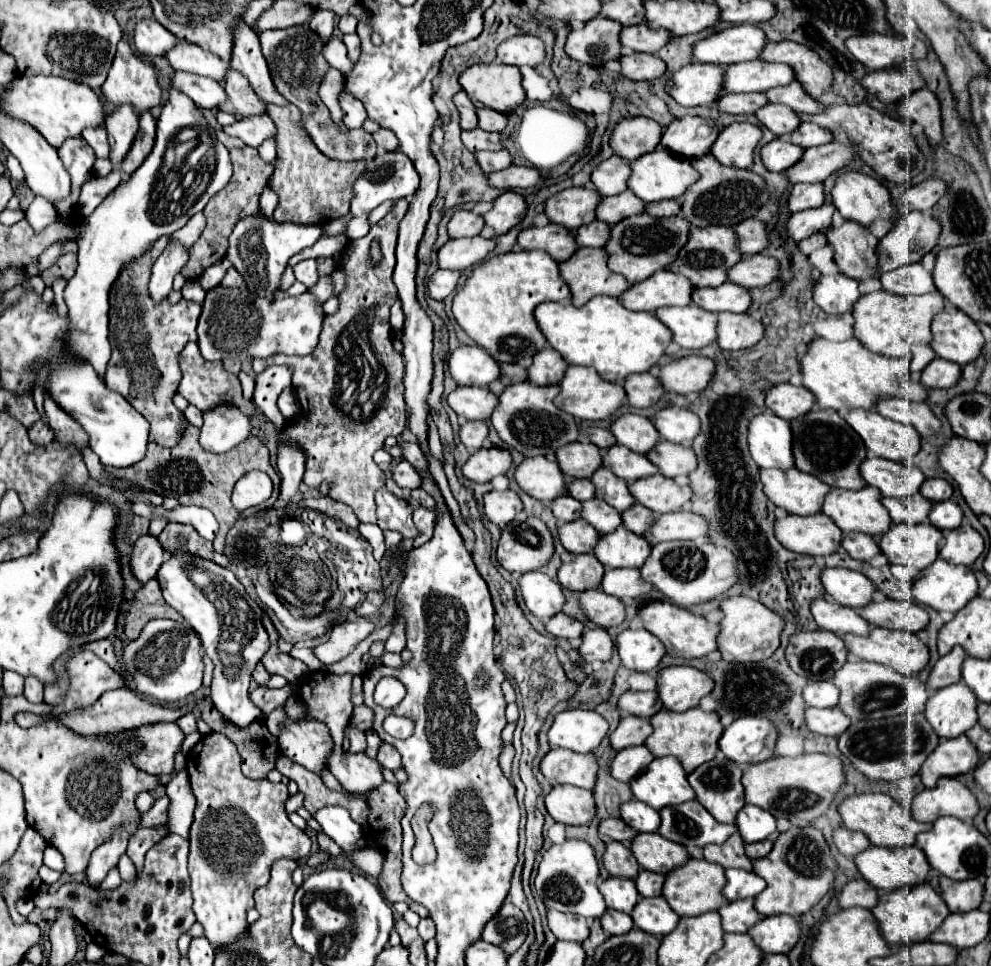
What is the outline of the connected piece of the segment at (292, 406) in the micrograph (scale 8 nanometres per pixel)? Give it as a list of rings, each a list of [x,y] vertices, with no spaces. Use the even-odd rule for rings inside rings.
[[[285,388],[277,400],[279,412],[285,416],[285,420],[293,420],[299,414],[299,404],[295,400],[295,392],[293,388]]]

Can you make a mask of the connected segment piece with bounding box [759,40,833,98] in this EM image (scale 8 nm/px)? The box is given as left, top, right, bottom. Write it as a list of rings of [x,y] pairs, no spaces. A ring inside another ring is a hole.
[[[789,40],[767,42],[759,54],[759,60],[783,62],[791,66],[791,70],[797,74],[795,80],[803,86],[807,94],[811,94],[811,98],[817,98],[821,92],[831,88],[831,68],[807,46]]]

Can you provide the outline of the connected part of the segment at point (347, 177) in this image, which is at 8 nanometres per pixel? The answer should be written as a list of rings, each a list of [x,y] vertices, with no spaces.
[[[263,102],[267,104],[267,110],[271,110],[269,118],[273,120],[275,128],[277,128],[277,160],[275,160],[275,172],[273,172],[273,180],[271,180],[271,188],[275,190],[275,194],[279,196],[279,204],[275,208],[273,218],[277,222],[299,222],[299,224],[327,224],[331,220],[337,220],[345,214],[349,214],[349,202],[351,202],[351,186],[357,180],[357,176],[365,170],[365,162],[337,162],[331,160],[327,156],[323,156],[315,144],[311,142],[311,138],[307,138],[307,132],[301,128],[299,124],[299,110],[293,104],[285,104],[285,106],[275,106],[271,102]]]

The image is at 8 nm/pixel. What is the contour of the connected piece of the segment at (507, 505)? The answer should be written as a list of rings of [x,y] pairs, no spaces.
[[[505,490],[505,492],[487,492],[483,496],[483,514],[489,522],[497,524],[497,526],[505,526],[509,524],[517,512],[523,510],[523,504],[519,500],[519,496],[513,490]]]

